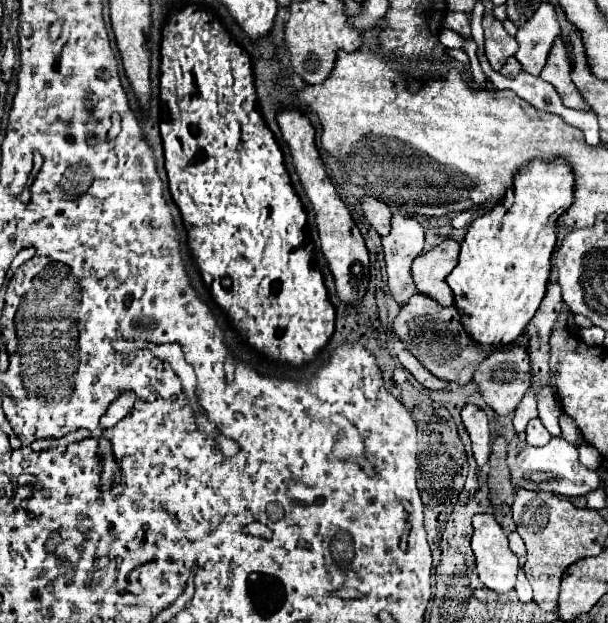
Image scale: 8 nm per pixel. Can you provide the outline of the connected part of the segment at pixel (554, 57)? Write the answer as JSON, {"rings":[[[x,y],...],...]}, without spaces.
{"rings":[[[559,35],[555,39],[555,45],[553,45],[553,49],[549,53],[549,59],[547,59],[547,65],[541,71],[541,79],[551,83],[557,89],[565,107],[589,109],[583,103],[579,91],[575,89],[575,85],[571,81],[571,59],[569,59],[569,51],[567,51],[563,35]]]}

